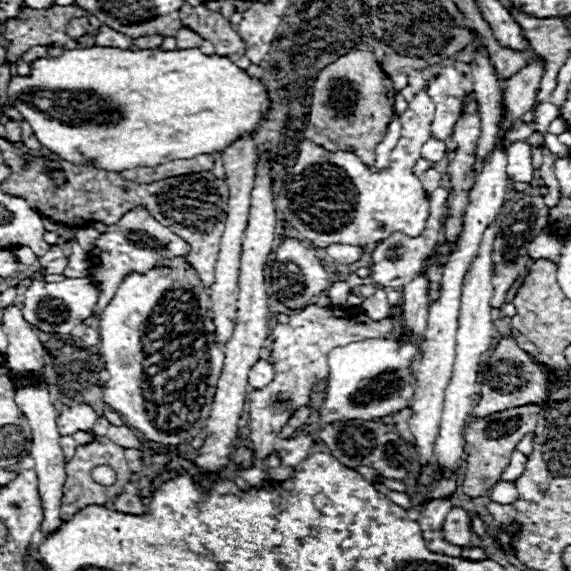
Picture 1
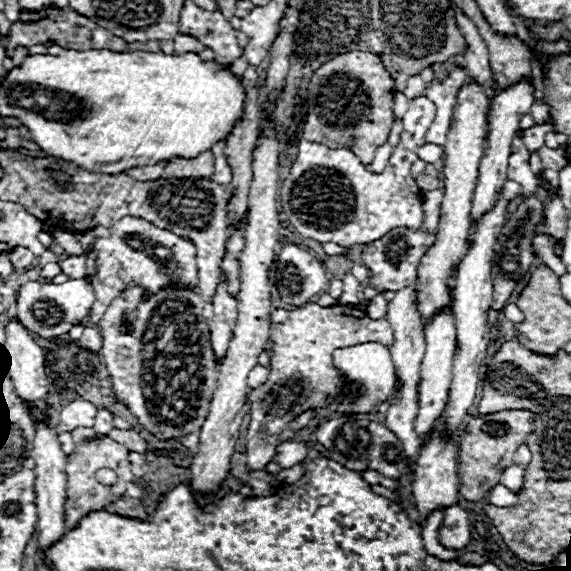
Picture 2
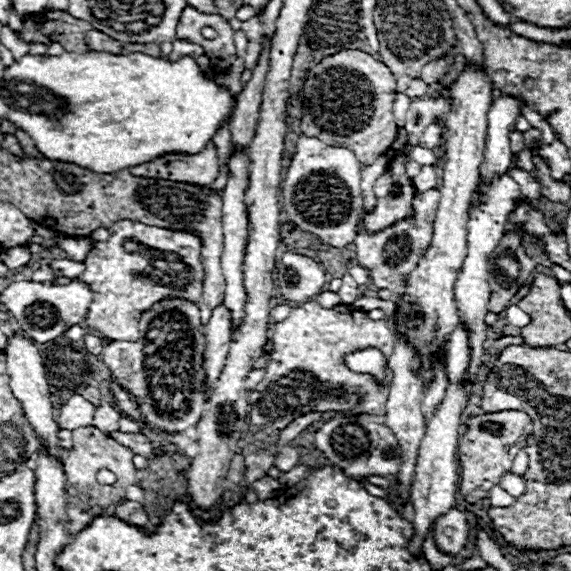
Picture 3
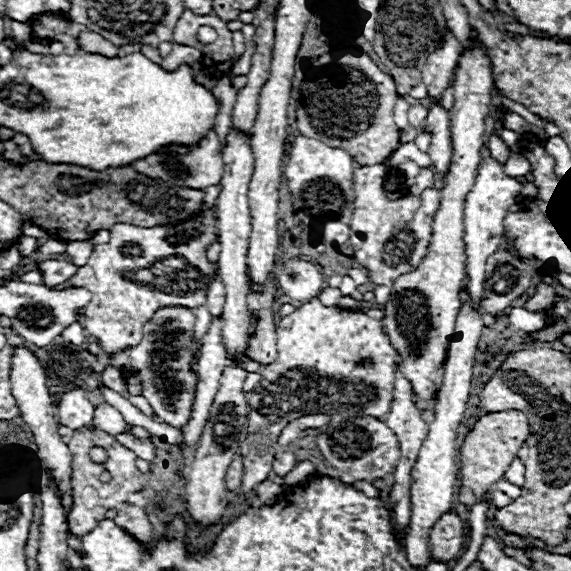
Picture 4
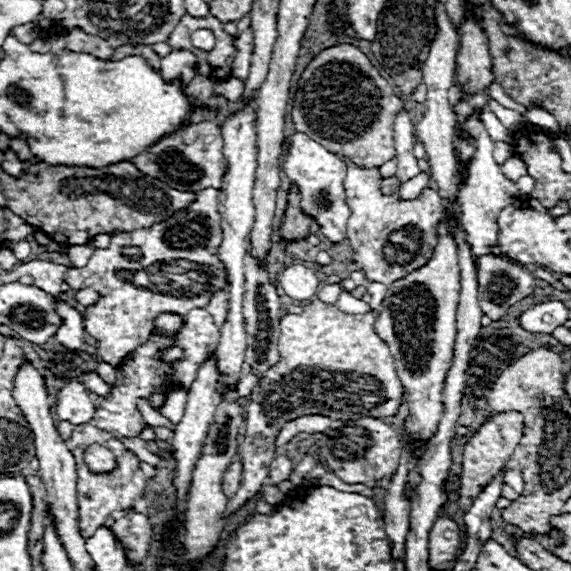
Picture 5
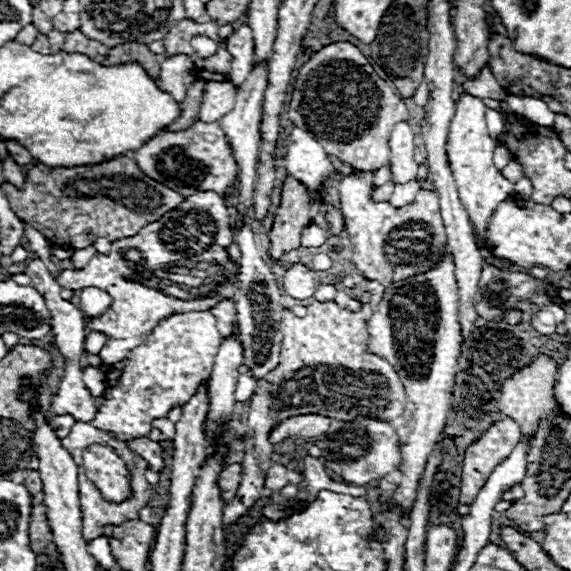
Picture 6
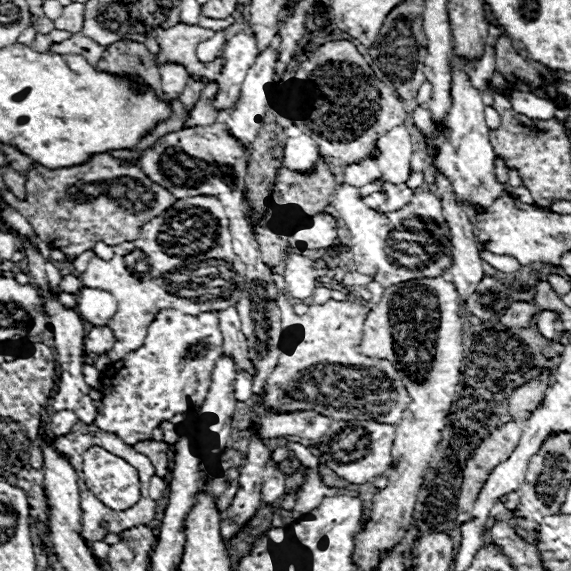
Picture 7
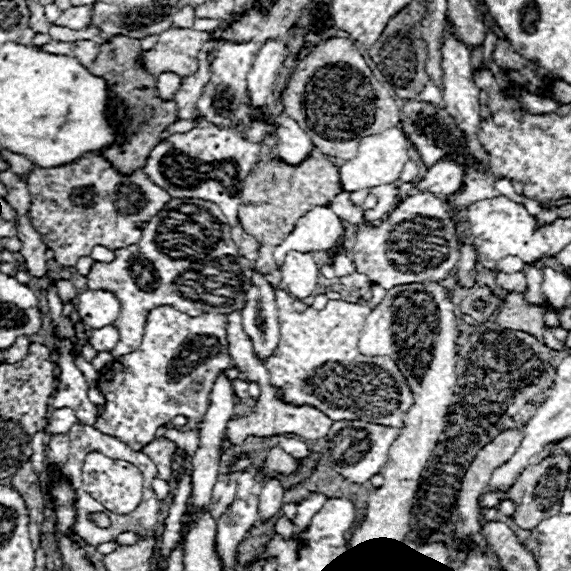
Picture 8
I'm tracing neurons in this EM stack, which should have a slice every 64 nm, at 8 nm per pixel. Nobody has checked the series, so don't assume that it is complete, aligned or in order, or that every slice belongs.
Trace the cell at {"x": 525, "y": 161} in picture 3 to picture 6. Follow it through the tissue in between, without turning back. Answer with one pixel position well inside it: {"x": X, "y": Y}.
{"x": 513, "y": 172}

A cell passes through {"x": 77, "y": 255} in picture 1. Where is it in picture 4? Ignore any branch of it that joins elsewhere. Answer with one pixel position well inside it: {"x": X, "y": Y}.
{"x": 55, "y": 273}

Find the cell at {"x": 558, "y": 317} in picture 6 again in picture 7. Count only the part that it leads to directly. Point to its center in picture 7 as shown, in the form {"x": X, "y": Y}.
{"x": 545, "y": 320}

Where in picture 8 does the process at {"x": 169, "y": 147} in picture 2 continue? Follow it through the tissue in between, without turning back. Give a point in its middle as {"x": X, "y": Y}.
{"x": 44, "y": 106}

